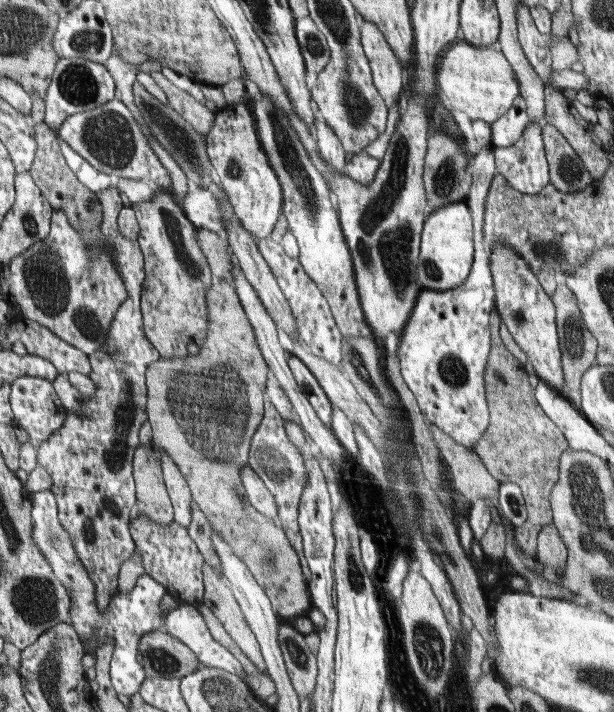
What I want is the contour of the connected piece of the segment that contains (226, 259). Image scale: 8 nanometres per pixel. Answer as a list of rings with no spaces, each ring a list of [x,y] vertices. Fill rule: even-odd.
[[[204,228],[199,230],[198,237],[199,247],[202,248],[207,261],[211,262],[212,278],[226,279],[232,286],[235,286],[231,271],[232,250],[229,248],[226,237],[220,237]]]

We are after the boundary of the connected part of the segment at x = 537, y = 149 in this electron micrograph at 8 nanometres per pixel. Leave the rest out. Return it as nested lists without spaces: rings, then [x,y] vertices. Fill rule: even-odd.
[[[530,122],[511,147],[493,149],[497,172],[505,176],[512,188],[524,194],[536,194],[551,182],[542,135],[540,124]]]

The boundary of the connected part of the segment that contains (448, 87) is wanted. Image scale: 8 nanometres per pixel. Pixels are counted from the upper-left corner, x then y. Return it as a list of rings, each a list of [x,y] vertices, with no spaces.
[[[460,40],[440,55],[436,69],[437,94],[452,110],[460,110],[474,122],[484,120],[492,124],[504,116],[518,96],[516,73],[503,52],[488,50],[488,47],[474,46]]]

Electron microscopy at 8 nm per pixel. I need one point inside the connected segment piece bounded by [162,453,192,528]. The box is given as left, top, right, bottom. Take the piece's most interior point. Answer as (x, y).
(180, 493)

